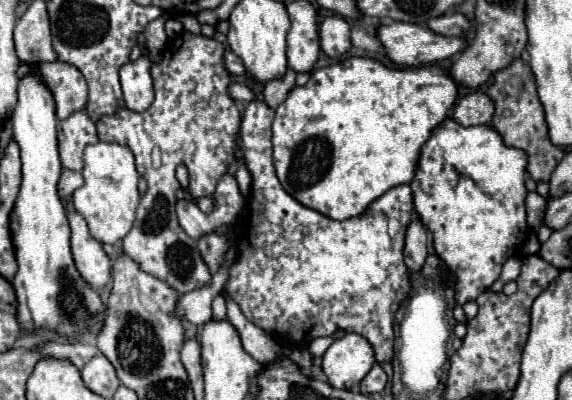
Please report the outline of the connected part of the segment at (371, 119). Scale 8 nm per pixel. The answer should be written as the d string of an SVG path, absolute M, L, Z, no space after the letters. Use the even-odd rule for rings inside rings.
M350 57L344 59L340 63L334 63L330 67L318 69L312 73L310 81L302 87L294 87L288 95L288 99L276 109L276 119L272 125L272 145L274 145L274 167L276 167L276 175L284 187L284 191L288 195L292 195L298 203L302 203L304 207L310 207L330 219L336 221L344 221L356 215L362 215L372 201L376 201L380 195L384 195L388 189L396 187L396 185L404 185L410 183L416 167L418 167L418 157L420 157L420 149L422 145L428 141L430 133L434 127L438 127L448 111L454 107L456 101L456 83L440 69L440 67L418 67L418 69L390 69L386 65L382 65L376 59L368 59L368 57Z

